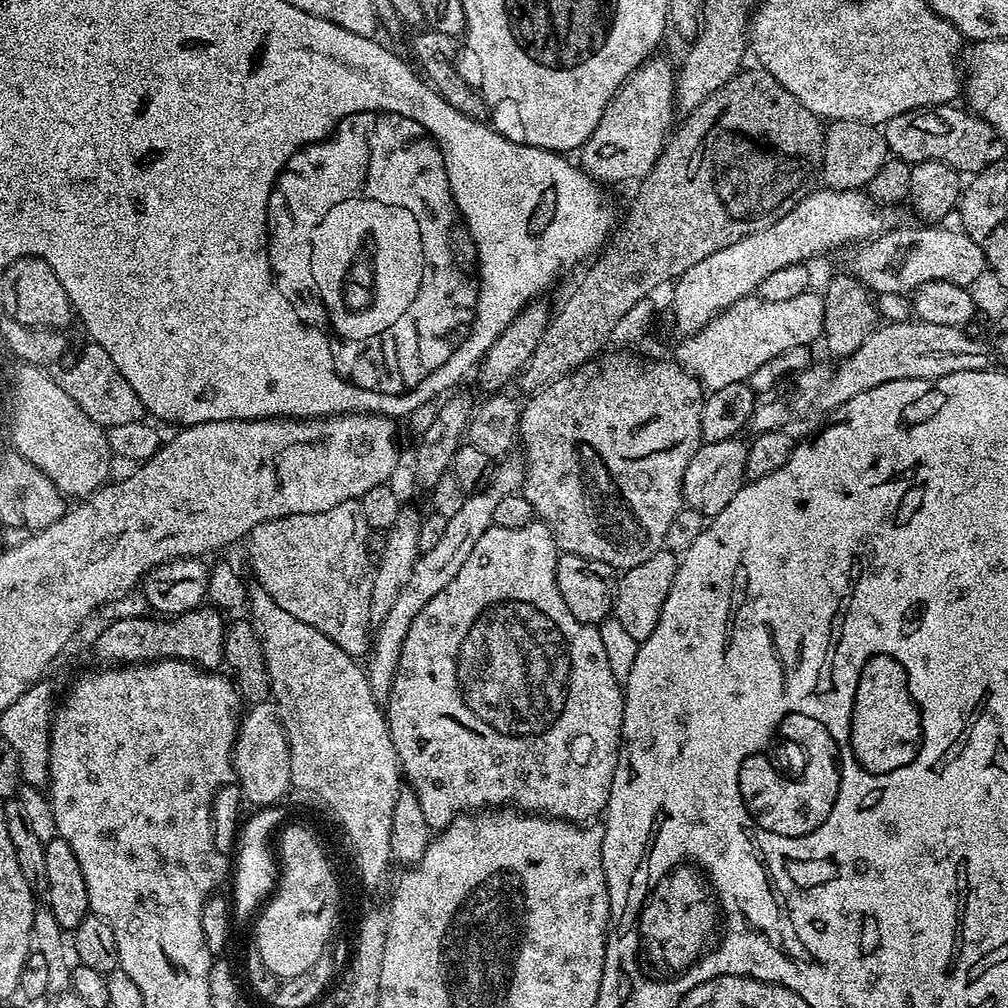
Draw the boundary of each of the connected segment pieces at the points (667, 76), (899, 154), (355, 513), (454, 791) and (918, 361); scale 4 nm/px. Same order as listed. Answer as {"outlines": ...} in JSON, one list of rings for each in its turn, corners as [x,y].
{"outlines":[[[[649,58],[628,77],[606,106],[594,134],[579,149],[579,163],[589,173],[601,172],[606,179],[624,176],[639,181],[658,162],[673,131],[672,115],[678,112],[676,103],[677,73],[664,60]]],[[[955,103],[938,104],[930,108],[915,108],[912,112],[898,114],[898,118],[890,118],[882,128],[889,153],[911,165],[941,160],[961,174],[978,173],[1005,159],[1006,142],[997,134],[996,127],[967,107],[956,107]]],[[[347,500],[318,514],[292,514],[277,520],[266,520],[253,528],[247,541],[248,556],[252,559],[252,570],[256,574],[255,583],[261,584],[266,594],[270,594],[270,598],[274,598],[274,602],[286,610],[286,614],[294,614],[294,618],[326,634],[326,638],[346,650],[346,654],[357,658],[367,657],[370,652],[370,633],[374,628],[370,614],[373,573],[370,571],[370,560],[368,564],[369,535],[366,514],[362,514],[359,500]]],[[[531,522],[519,526],[518,529],[491,526],[478,538],[474,550],[470,551],[469,558],[454,580],[434,595],[410,624],[405,641],[401,644],[401,658],[398,659],[396,676],[386,701],[386,715],[390,738],[400,759],[403,779],[416,792],[422,813],[432,830],[447,828],[461,814],[468,814],[473,810],[492,810],[497,806],[511,805],[524,814],[566,820],[577,826],[595,821],[592,819],[596,815],[599,817],[607,809],[614,770],[622,755],[624,689],[621,681],[614,678],[614,670],[610,670],[610,661],[606,658],[606,649],[602,647],[599,627],[578,622],[578,618],[570,614],[566,601],[562,599],[556,577],[557,555],[556,538],[544,524]]],[[[919,320],[883,323],[858,350],[841,357],[836,370],[816,362],[793,377],[792,394],[787,399],[793,421],[810,422],[829,410],[837,411],[858,393],[884,385],[886,381],[918,377],[930,380],[952,373],[985,371],[991,365],[991,347],[966,332],[961,327]]]]}

